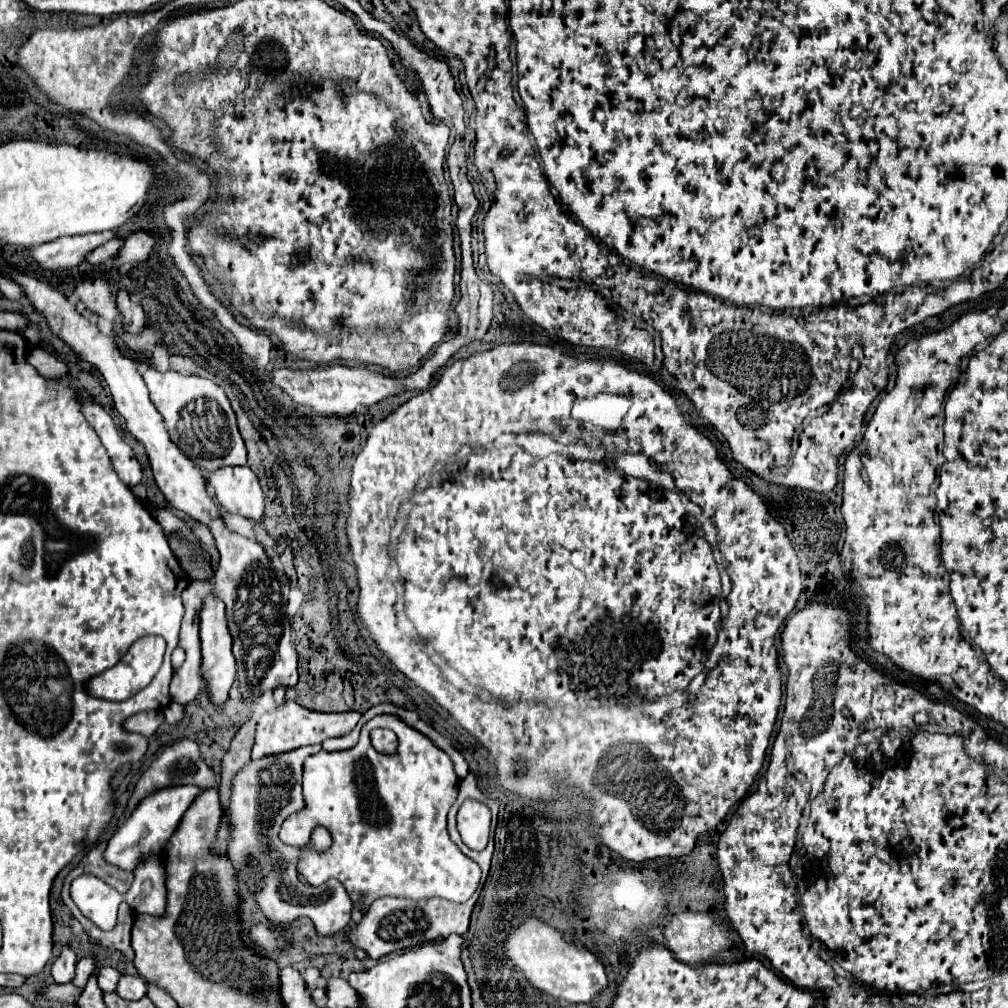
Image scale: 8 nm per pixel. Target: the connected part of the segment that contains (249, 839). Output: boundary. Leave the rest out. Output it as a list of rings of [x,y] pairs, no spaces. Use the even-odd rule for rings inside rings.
[[[304,746],[298,750],[288,750],[284,754],[272,754],[258,760],[250,760],[238,774],[232,778],[232,790],[228,804],[224,806],[224,816],[230,822],[230,850],[228,856],[234,864],[236,874],[244,874],[244,862],[250,856],[256,856],[268,878],[266,890],[256,894],[256,902],[270,920],[272,926],[284,930],[300,916],[308,916],[316,924],[318,936],[334,936],[344,932],[352,918],[352,902],[344,890],[344,886],[336,880],[330,880],[318,888],[304,886],[296,876],[296,860],[300,856],[298,850],[284,846],[278,838],[278,830],[284,818],[292,812],[304,808],[302,800],[302,762],[306,756],[316,754],[322,746]]]

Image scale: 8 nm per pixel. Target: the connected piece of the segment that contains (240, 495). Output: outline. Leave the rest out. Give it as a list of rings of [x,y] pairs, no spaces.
[[[228,466],[210,474],[216,500],[232,514],[260,520],[264,514],[264,490],[248,466]]]

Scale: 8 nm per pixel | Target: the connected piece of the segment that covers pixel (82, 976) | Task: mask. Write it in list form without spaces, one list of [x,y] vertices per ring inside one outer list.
[[[86,956],[82,958],[78,964],[76,964],[76,978],[72,980],[76,986],[84,988],[87,983],[87,979],[93,970],[96,968],[96,958],[94,956]]]

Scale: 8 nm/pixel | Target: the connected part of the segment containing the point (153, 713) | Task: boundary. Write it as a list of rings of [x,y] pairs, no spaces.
[[[150,710],[150,712],[138,712],[134,716],[130,716],[128,720],[124,720],[122,728],[126,732],[136,732],[136,734],[142,734],[142,736],[152,736],[158,726],[164,722],[164,714],[160,710]]]

